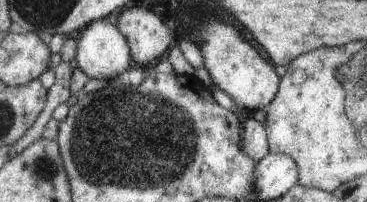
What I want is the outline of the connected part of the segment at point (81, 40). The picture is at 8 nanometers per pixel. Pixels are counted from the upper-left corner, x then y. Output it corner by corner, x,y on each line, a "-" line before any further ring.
106,19
91,21
78,33
74,34
76,51
74,59
76,68
84,72
88,78
105,80
129,69
130,49
117,26
110,24

